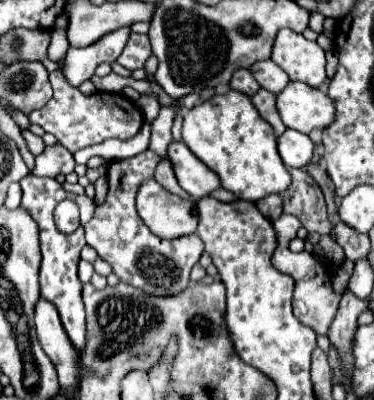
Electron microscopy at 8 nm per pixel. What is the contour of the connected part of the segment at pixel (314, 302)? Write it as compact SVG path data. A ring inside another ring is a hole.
M283 214L273 222L277 234L279 234L279 246L273 254L273 266L283 272L289 274L291 278L295 278L295 294L293 294L293 314L309 328L313 328L317 334L327 334L327 328L331 324L331 320L335 318L335 312L339 308L339 294L335 294L333 284L331 284L331 276L333 274L333 266L331 264L319 264L311 252L301 252L301 254L293 254L289 250L289 242L293 238L297 238L297 230L301 228L299 218L291 216L291 214Z

